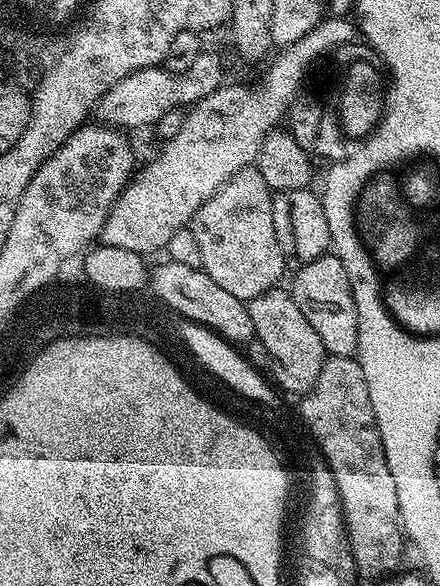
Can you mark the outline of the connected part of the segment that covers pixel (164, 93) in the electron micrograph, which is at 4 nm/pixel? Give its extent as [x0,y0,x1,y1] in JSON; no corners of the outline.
[95,50,222,130]

